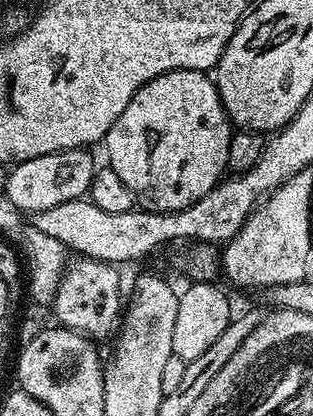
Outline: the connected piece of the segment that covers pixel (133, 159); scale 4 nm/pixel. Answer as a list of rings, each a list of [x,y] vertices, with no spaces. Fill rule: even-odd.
[[[178,69],[177,71],[169,71],[165,75],[157,75],[157,79],[141,86],[133,95],[133,99],[129,99],[129,107],[125,107],[125,111],[121,111],[121,115],[117,115],[117,123],[113,123],[113,127],[109,127],[105,138],[105,146],[107,145],[106,164],[113,171],[117,171],[117,179],[121,179],[121,183],[125,183],[125,187],[129,187],[129,191],[135,196],[136,202],[142,208],[151,213],[176,213],[193,203],[197,203],[197,199],[201,199],[201,195],[209,195],[209,191],[213,191],[213,187],[224,180],[225,174],[228,172],[227,160],[229,159],[229,143],[232,132],[231,119],[223,109],[215,82],[204,70]]]

